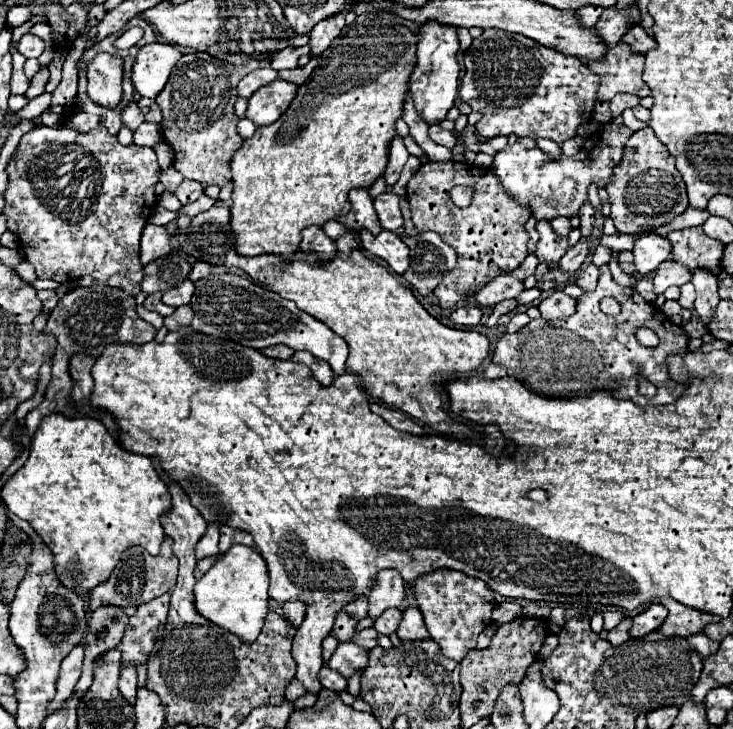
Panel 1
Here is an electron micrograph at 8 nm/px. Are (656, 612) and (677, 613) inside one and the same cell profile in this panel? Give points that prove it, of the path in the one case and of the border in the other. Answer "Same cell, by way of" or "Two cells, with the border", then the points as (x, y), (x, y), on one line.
Two cells, with the border (659, 601), (668, 609), (668, 616), (663, 620), (659, 630)

